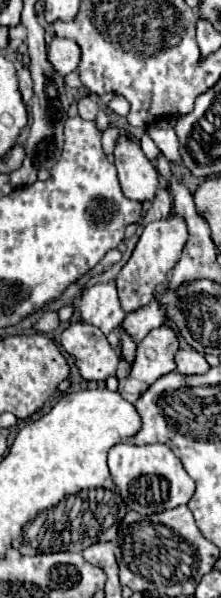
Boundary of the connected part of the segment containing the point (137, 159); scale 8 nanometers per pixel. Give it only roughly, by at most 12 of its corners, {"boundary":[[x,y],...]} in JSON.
{"boundary":[[121,136],[113,156],[123,194],[153,200],[159,174],[141,146]]}

